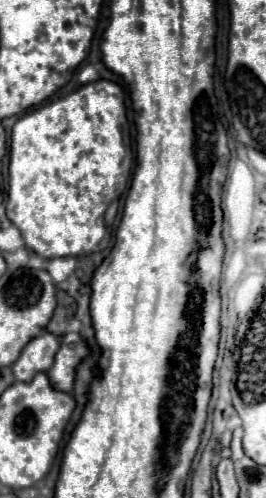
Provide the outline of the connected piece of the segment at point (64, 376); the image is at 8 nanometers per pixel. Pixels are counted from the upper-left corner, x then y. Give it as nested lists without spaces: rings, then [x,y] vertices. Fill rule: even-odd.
[[[64,334],[54,366],[48,370],[48,378],[54,388],[70,392],[74,388],[76,366],[90,354],[86,340],[80,334]]]

